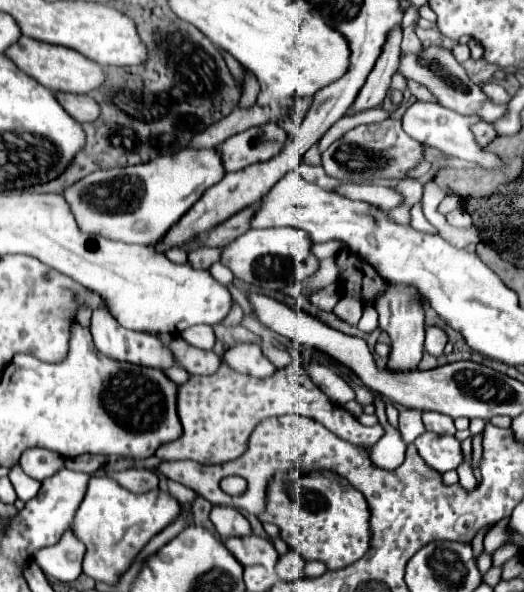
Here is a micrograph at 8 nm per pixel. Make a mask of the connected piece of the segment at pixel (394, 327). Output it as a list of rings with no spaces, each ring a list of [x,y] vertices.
[[[390,283],[376,301],[376,311],[380,315],[380,327],[392,339],[392,351],[390,351],[390,361],[388,361],[390,369],[398,369],[398,371],[416,369],[422,359],[426,325],[424,325],[424,301],[418,295],[420,291],[414,285]]]

